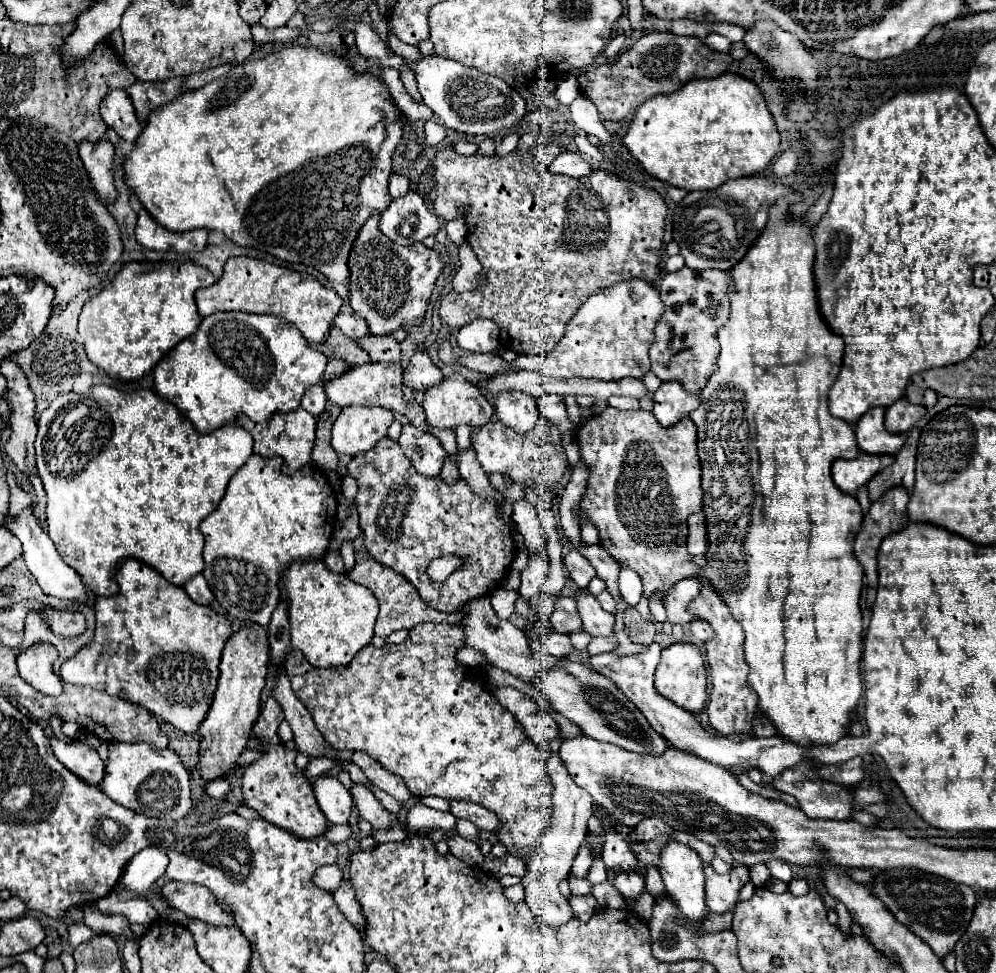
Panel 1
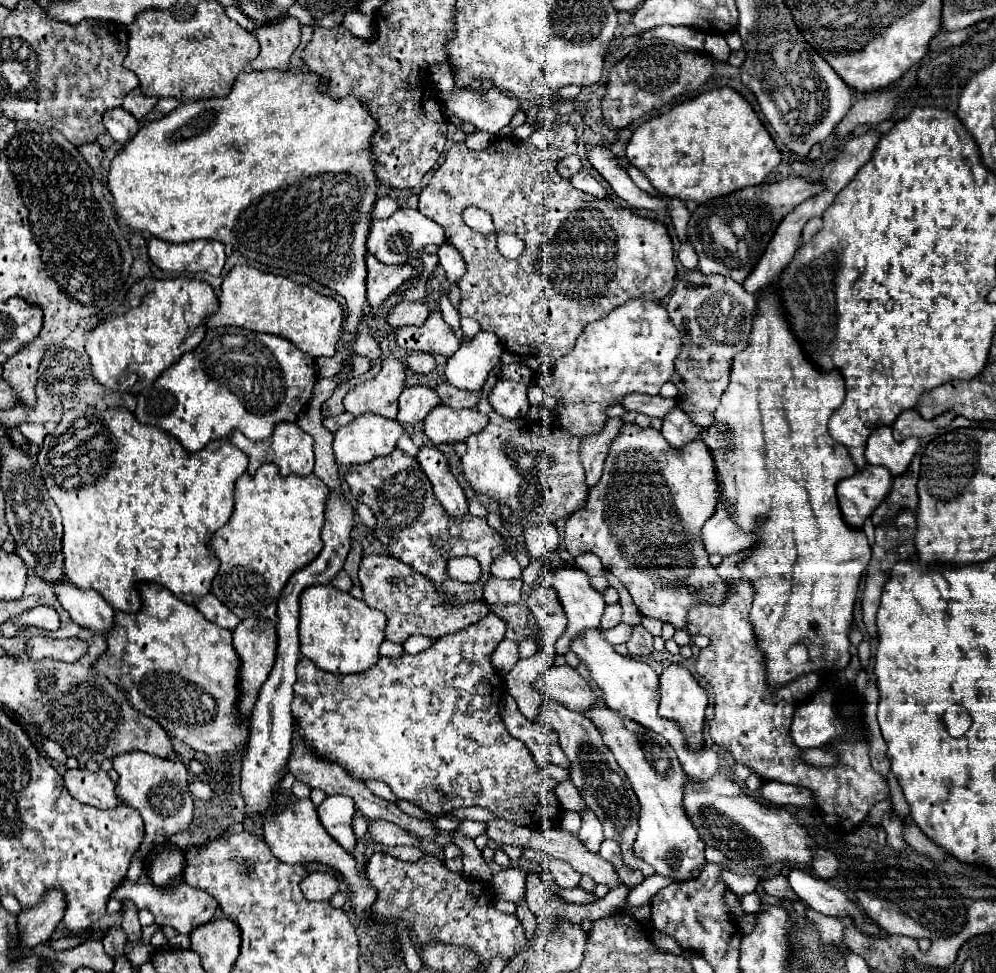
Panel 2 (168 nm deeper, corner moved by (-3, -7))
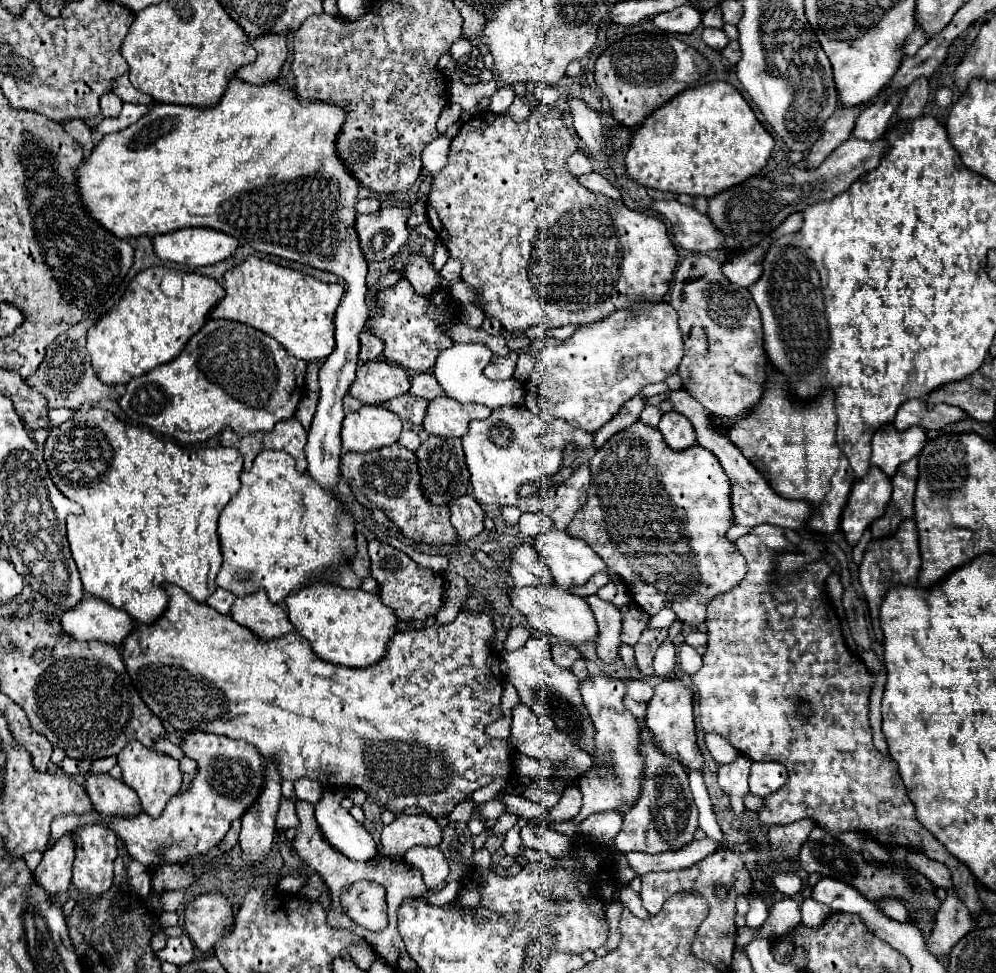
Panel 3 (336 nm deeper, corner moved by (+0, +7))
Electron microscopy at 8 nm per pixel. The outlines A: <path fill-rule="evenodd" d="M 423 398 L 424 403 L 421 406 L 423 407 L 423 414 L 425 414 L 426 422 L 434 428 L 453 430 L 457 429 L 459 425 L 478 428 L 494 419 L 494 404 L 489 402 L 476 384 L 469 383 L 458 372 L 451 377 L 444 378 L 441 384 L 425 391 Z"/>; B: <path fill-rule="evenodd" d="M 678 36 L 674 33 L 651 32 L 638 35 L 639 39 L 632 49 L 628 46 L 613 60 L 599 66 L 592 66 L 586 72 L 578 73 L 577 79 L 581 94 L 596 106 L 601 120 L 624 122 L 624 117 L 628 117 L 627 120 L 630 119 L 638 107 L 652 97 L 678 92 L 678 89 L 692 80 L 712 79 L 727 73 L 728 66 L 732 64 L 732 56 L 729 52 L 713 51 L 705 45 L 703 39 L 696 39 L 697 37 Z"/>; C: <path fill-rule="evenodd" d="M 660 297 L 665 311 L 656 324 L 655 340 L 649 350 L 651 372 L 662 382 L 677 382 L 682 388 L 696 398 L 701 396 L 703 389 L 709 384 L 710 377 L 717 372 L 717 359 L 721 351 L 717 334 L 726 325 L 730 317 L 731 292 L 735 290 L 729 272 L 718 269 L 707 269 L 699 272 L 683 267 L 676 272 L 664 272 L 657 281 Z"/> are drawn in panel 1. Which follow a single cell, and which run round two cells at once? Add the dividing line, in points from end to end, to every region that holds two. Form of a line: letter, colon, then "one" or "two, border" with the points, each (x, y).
A: one
B: one
C: one

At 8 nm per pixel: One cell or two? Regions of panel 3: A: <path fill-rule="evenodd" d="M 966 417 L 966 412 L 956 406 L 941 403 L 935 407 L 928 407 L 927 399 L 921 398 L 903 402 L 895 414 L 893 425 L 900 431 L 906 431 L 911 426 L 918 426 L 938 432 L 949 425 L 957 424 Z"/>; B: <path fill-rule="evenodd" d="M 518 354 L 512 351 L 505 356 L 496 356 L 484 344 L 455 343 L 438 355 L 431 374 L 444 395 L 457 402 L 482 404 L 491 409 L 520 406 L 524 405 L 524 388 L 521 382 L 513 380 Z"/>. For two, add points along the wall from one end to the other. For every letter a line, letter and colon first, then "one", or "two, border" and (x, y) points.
A: one
B: two, border (492, 354), (484, 366), (483, 372), (491, 379), (512, 380)

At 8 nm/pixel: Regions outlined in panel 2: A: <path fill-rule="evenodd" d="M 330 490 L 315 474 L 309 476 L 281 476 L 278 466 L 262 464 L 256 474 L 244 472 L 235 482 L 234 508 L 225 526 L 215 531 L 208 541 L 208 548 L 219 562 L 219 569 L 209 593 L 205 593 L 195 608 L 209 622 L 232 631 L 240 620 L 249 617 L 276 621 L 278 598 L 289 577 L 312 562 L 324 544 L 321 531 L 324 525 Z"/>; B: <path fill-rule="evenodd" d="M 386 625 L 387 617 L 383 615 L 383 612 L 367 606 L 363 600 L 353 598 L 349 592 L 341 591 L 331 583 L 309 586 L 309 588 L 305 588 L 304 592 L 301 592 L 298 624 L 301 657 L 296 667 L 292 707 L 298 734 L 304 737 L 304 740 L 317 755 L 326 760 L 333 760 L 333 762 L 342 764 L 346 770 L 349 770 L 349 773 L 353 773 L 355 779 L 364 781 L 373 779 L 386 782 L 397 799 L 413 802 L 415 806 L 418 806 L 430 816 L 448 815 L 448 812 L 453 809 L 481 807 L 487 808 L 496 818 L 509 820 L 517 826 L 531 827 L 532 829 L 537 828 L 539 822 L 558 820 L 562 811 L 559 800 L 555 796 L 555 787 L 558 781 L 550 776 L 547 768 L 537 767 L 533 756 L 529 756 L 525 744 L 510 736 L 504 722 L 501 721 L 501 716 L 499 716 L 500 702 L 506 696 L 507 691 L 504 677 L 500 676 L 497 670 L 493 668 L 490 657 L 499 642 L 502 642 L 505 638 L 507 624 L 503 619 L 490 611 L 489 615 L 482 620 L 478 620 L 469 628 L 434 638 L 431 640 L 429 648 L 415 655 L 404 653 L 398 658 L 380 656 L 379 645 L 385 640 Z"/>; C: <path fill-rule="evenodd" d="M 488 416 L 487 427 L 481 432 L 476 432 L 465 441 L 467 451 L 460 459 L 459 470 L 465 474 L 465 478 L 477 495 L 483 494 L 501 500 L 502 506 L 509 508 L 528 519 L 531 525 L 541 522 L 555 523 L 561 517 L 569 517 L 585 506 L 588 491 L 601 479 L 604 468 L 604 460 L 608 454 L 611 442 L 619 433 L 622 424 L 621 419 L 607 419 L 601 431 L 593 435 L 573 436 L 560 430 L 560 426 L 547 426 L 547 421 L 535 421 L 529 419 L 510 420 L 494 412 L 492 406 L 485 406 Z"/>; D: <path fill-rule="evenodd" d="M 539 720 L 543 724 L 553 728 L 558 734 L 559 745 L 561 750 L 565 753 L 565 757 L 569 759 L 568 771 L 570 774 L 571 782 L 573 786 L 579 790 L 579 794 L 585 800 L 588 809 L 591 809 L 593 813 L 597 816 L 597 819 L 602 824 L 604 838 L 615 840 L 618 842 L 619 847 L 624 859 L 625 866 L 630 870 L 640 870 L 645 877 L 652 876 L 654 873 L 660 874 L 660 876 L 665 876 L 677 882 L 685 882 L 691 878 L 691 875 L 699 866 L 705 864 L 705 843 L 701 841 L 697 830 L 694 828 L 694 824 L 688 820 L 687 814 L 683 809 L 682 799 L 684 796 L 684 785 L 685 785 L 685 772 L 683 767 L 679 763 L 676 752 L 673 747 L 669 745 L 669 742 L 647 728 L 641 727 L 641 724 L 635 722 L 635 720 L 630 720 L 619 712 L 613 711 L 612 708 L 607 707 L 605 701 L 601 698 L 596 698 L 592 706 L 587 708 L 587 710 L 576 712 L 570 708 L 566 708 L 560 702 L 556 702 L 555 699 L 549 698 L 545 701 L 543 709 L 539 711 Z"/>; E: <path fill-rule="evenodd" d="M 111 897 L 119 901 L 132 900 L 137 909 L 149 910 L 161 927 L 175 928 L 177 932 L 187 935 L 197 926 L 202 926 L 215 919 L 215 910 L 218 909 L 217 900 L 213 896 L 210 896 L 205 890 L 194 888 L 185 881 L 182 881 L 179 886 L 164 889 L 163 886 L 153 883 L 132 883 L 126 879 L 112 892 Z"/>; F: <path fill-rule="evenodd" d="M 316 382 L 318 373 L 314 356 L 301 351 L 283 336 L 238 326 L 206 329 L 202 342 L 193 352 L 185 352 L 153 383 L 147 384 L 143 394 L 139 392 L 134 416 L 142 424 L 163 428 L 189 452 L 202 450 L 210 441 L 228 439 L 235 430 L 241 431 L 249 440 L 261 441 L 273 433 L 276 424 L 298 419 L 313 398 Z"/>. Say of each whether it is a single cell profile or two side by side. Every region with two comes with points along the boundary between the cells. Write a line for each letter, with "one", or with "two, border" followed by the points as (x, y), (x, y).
A: two, border (210, 590), (225, 606), (240, 619)
B: two, border (301, 656), (310, 659), (322, 669), (343, 674), (363, 671), (370, 667), (380, 656)
C: two, border (580, 437), (579, 461), (584, 471), (585, 483), (588, 489)
D: two, border (581, 714), (594, 725), (629, 780), (639, 805), (631, 851), (654, 872)
E: one
F: one

